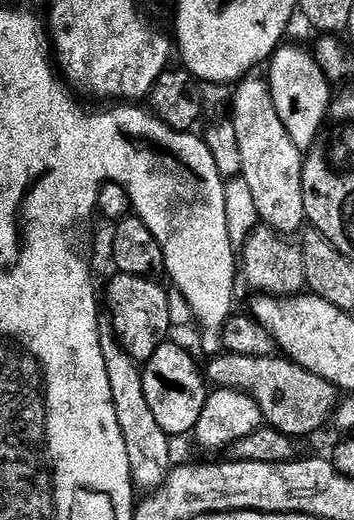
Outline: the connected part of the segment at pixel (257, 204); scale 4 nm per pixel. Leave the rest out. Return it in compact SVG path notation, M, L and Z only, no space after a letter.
M250 74L246 81L234 92L234 114L232 121L235 128L235 142L238 143L237 155L242 158L242 176L251 188L250 196L254 199L254 208L265 225L283 230L282 228L298 228L307 223L304 210L304 190L302 189L303 149L292 142L284 122L280 122L280 114L276 114L274 99L270 93L270 85L258 74Z

